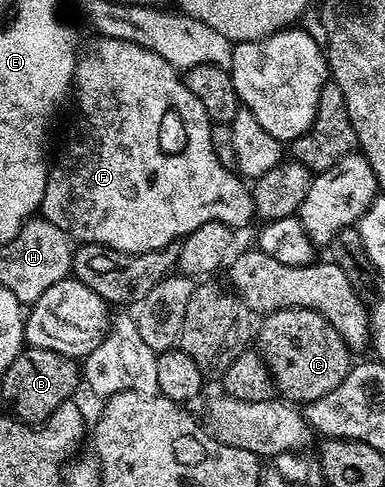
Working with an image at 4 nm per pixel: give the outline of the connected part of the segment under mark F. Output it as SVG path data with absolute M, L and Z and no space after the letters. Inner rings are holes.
M99 36L98 42L87 53L83 52L74 68L72 86L73 100L78 100L78 122L58 157L58 162L49 166L46 175L46 194L40 206L41 216L70 234L75 242L87 245L106 245L121 253L147 253L153 249L164 247L168 243L184 239L192 231L204 227L204 223L219 221L229 225L235 231L241 231L250 220L255 220L254 194L247 182L237 172L229 173L227 162L216 155L212 143L212 122L204 109L204 103L185 85L179 70L170 66L160 55L148 51L131 41L115 37Z

